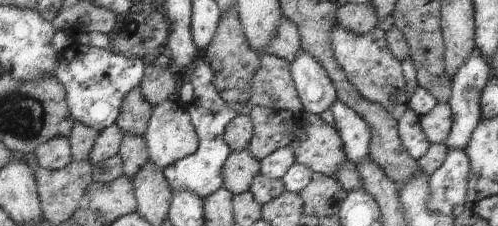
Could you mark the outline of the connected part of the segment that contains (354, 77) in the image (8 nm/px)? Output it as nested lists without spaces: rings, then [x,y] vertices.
[[[335,23],[330,36],[334,56],[344,69],[347,79],[365,99],[378,103],[393,113],[394,118],[398,121],[409,109],[407,107],[409,97],[402,72],[402,63],[395,59],[395,56],[389,51],[385,34],[379,25],[369,33],[357,35]]]

